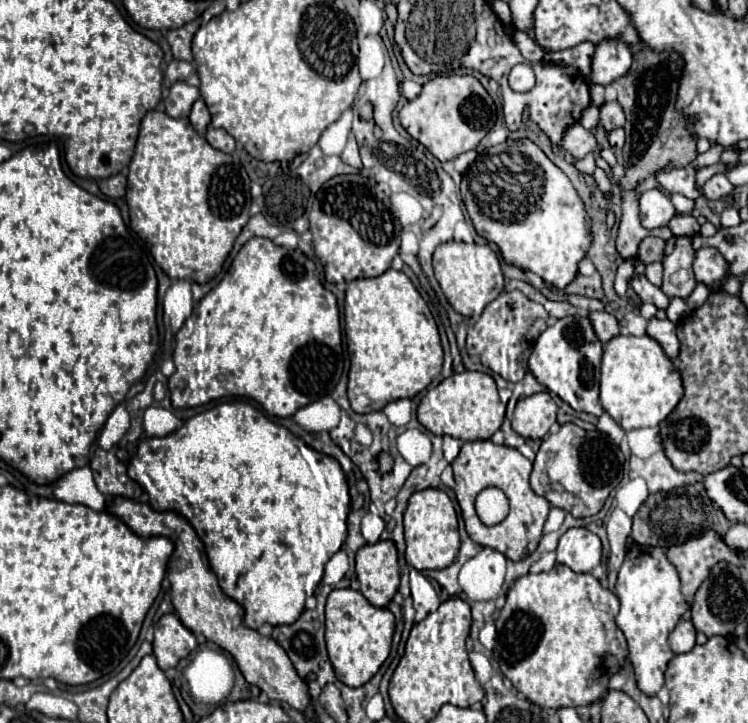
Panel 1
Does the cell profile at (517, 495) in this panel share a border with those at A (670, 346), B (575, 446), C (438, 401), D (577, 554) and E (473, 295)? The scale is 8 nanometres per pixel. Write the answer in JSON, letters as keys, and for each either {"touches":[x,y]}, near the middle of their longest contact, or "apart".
{"A":"apart","B":{"touches":[534,490]},"C":{"touches":[477,439]},"D":"apart","E":"apart"}

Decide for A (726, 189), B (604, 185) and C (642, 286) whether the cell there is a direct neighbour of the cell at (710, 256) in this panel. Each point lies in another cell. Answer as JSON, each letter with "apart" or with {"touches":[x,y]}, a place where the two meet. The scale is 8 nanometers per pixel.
{"A":"apart","B":"apart","C":"apart"}

